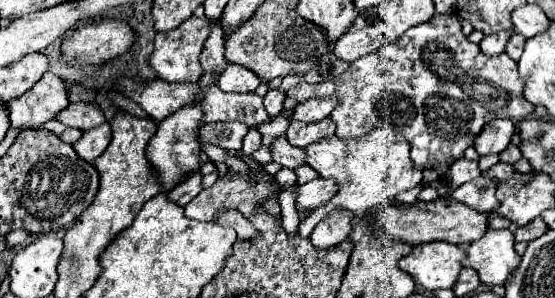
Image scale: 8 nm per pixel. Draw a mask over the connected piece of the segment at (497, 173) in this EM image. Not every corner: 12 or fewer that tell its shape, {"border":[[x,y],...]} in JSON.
{"border":[[493,165],[485,175],[489,179],[507,181],[513,177],[513,165]]}

